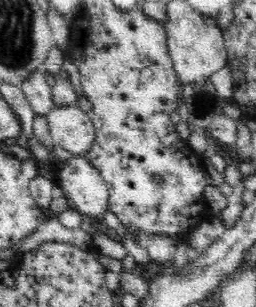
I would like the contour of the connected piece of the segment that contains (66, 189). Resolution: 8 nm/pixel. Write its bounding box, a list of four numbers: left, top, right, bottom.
[55,155,109,219]

